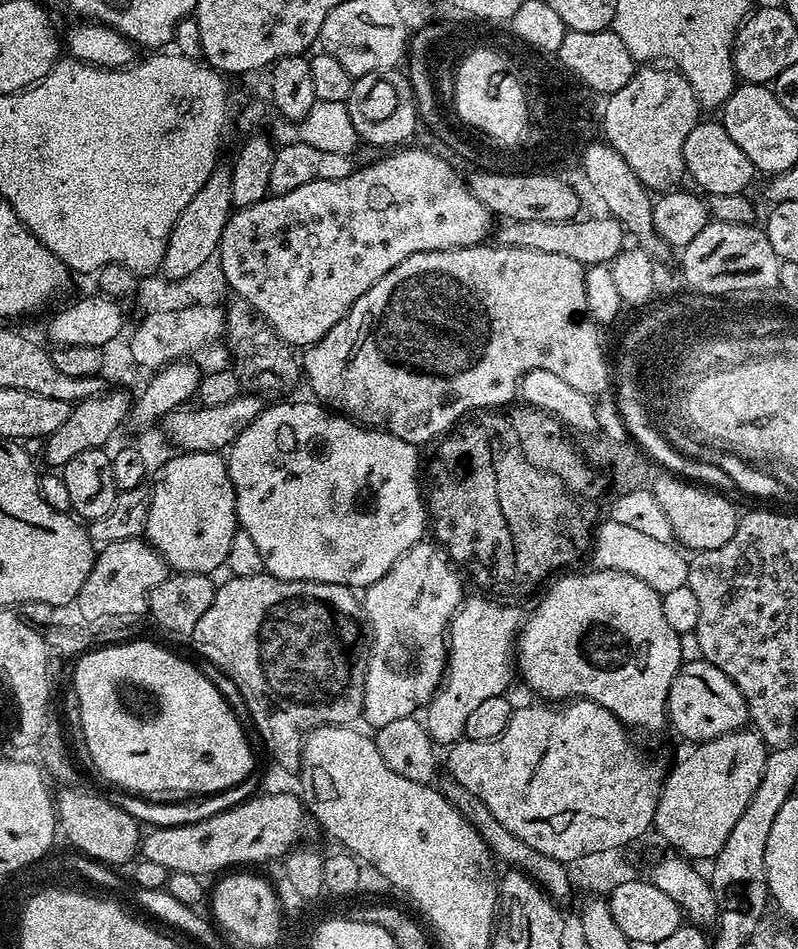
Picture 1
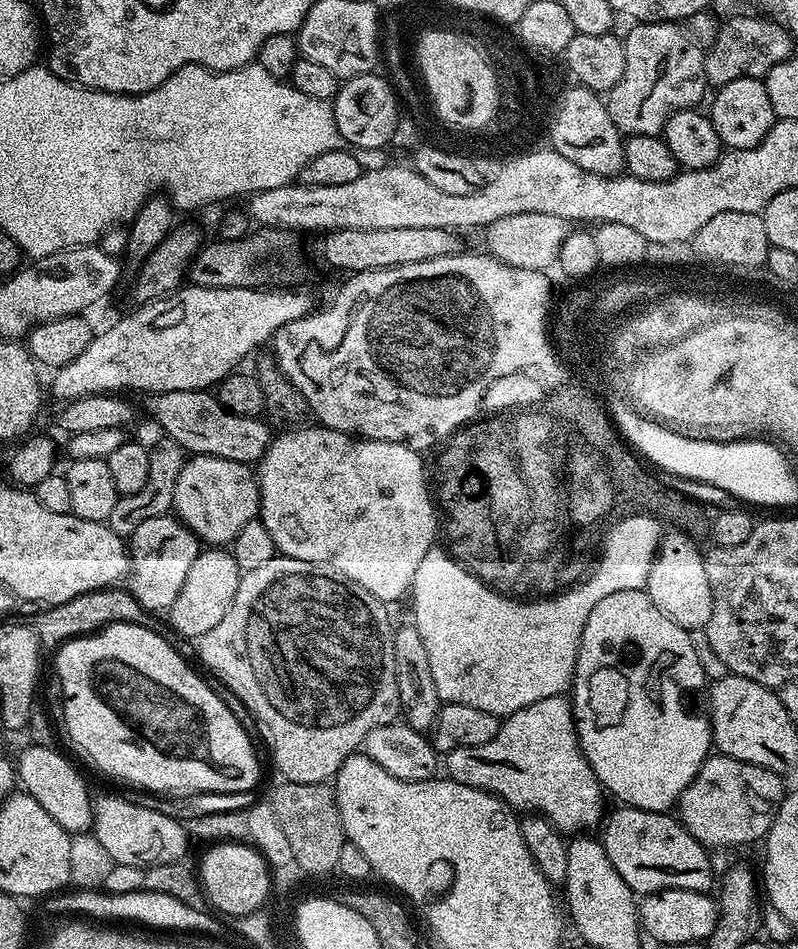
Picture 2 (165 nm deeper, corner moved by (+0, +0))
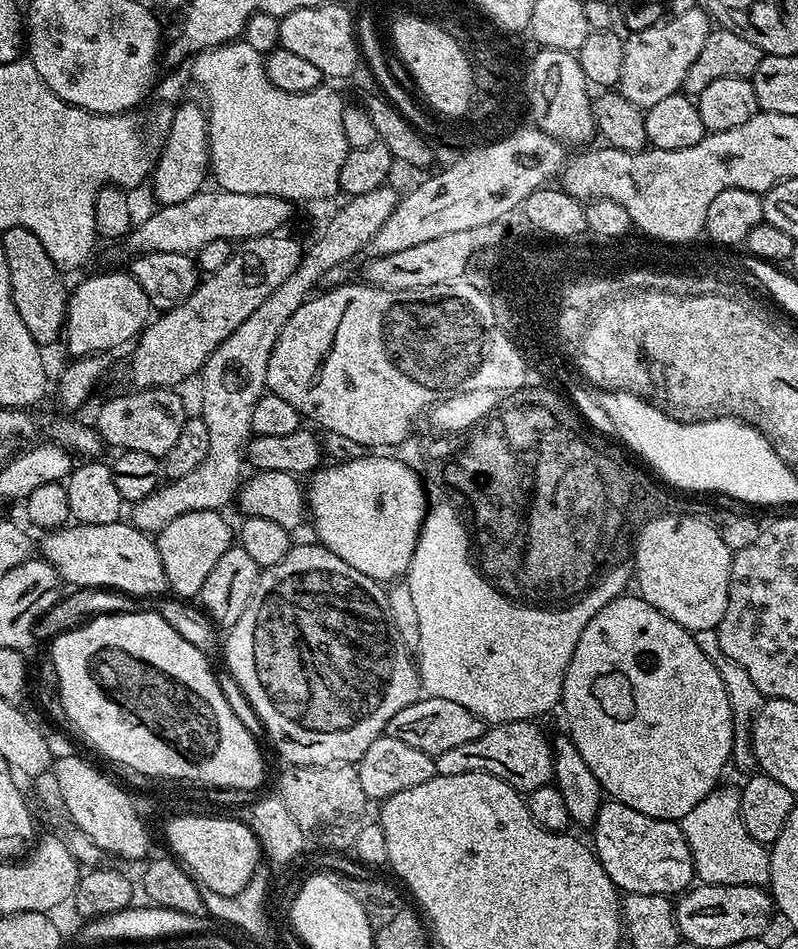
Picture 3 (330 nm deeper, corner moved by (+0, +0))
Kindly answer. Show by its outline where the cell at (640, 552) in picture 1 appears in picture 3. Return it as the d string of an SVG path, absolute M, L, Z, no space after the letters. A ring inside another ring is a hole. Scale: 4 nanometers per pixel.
M432 504L427 516L424 517L424 524L420 527L420 540L412 555L412 561L406 573L406 583L409 586L410 595L414 600L415 609L418 612L419 637L421 638L418 649L418 671L420 673L420 686L427 695L434 698L446 698L449 702L458 702L458 706L466 706L470 714L474 714L483 720L485 725L495 726L498 724L509 724L515 720L535 721L536 716L548 712L552 707L561 703L564 695L564 675L570 666L570 658L574 654L574 646L578 646L578 638L582 638L582 630L586 630L586 622L602 610L614 598L625 595L630 588L630 572L624 566L609 568L596 581L594 590L588 599L580 603L579 607L572 608L572 611L548 615L543 612L521 611L506 604L495 592L489 591L485 584L481 584L476 575L473 575L472 568L468 567L468 560L465 560L465 553L468 551L468 535L461 531L460 524L452 516L452 506Z

